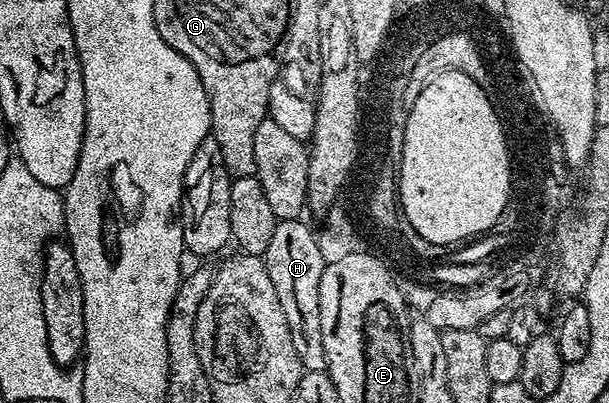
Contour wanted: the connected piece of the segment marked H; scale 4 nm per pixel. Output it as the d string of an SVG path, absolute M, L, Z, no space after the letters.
M305 220L279 221L272 231L272 243L264 260L268 275L272 275L272 287L276 287L276 299L284 307L284 319L288 319L288 331L292 331L292 344L300 355L303 370L321 373L326 368L324 335L320 335L320 275L327 264L322 261L318 237L305 225Z

